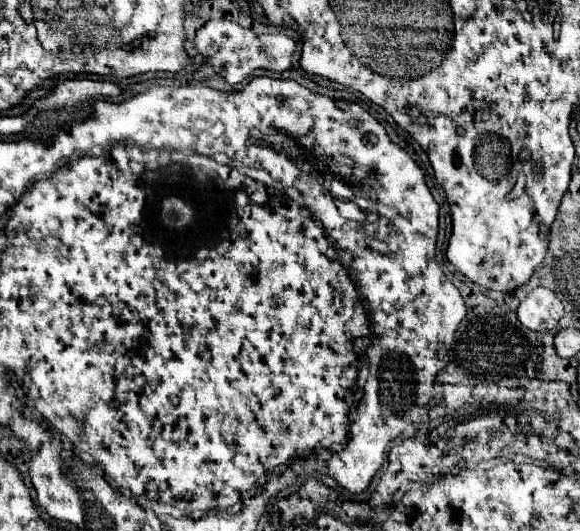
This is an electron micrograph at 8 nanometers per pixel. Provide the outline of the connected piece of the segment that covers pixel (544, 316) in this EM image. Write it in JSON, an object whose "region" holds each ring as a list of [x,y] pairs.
{"region":[[[544,286],[534,288],[518,306],[518,320],[528,330],[554,330],[562,316],[564,306],[560,298]]]}

